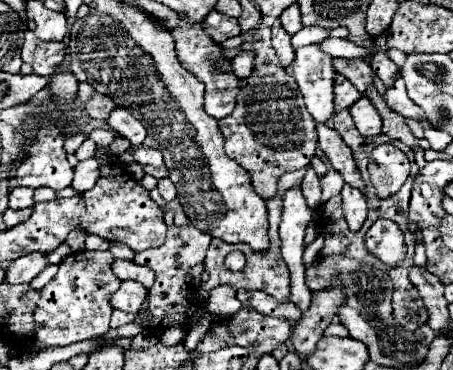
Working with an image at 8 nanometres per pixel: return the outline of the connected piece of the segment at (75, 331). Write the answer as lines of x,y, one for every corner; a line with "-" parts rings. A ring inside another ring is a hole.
81,250
69,254
59,264
57,276
39,292
41,298
37,300
35,308
35,344
39,344
39,348
69,346
73,342
103,336
109,330
109,318
113,312
109,296
121,284
119,278
113,274
111,264
113,254
109,250
107,252

